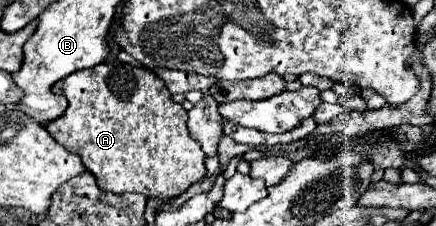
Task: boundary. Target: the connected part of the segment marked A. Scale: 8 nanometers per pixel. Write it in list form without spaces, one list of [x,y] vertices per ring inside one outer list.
[[[103,62],[91,70],[81,70],[71,74],[52,86],[52,92],[67,98],[69,106],[63,118],[51,122],[47,132],[63,144],[69,152],[77,154],[83,160],[83,166],[95,176],[97,186],[103,192],[125,194],[139,192],[149,198],[171,200],[183,194],[191,184],[201,182],[207,174],[205,154],[189,134],[187,134],[187,112],[181,104],[171,100],[169,90],[163,86],[163,80],[155,74],[149,74],[145,68],[133,68],[121,62]]]

